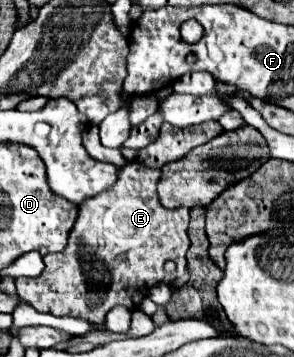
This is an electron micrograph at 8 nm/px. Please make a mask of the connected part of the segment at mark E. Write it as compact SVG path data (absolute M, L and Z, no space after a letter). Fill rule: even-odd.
M129 162L127 166L123 166L119 170L119 180L117 180L117 186L113 186L113 190L109 190L109 194L99 194L97 198L89 198L85 200L81 206L79 206L79 216L77 216L77 222L73 226L73 230L69 232L69 242L67 242L67 248L63 252L57 252L57 254L49 254L45 256L45 270L41 272L41 276L35 276L35 278L27 278L27 276L21 276L17 278L17 294L21 300L29 302L35 310L39 312L49 312L53 316L73 316L73 318L81 318L85 322L89 322L93 326L93 330L105 330L105 316L107 312L115 306L115 304L121 304L123 298L129 298L129 308L133 304L137 304L137 300L147 292L147 288L153 288L161 282L167 282L167 274L163 272L163 264L167 260L173 260L177 262L177 276L181 276L185 272L185 266L187 266L187 260L185 260L185 252L189 248L189 238L187 238L187 226L189 226L189 210L187 208L175 208L175 210L165 210L161 204L159 204L159 198L157 198L157 178L159 178L159 170L151 170L151 168L145 168L141 166L139 162Z

